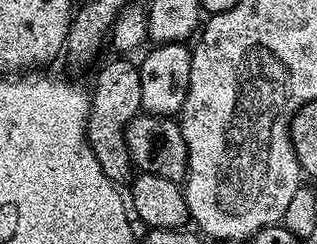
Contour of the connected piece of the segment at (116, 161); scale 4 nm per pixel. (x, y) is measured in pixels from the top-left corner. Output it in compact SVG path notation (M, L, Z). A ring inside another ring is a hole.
M127 58L115 59L119 60L109 61L95 80L95 88L91 92L91 109L87 115L87 141L93 154L97 154L97 162L101 162L101 170L105 170L107 177L123 182L133 172L125 130L133 117L140 115L143 103L138 63L130 64Z

